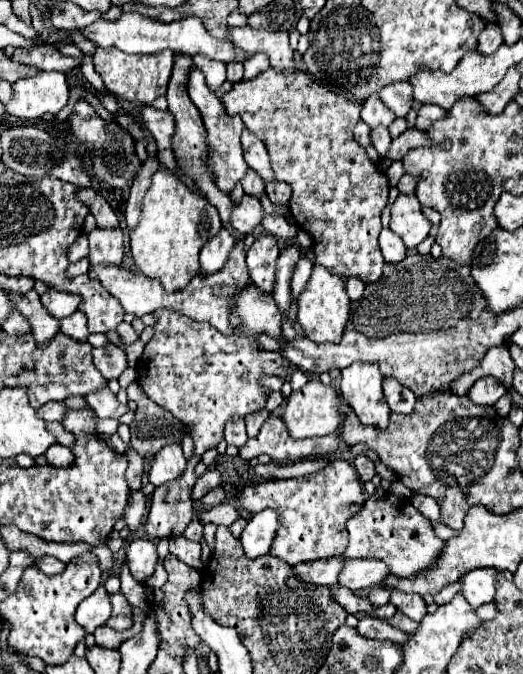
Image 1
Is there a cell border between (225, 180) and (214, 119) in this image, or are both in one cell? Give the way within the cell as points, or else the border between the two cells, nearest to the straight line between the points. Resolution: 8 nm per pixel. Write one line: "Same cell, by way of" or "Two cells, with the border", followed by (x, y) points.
Same cell, by way of (216, 158)

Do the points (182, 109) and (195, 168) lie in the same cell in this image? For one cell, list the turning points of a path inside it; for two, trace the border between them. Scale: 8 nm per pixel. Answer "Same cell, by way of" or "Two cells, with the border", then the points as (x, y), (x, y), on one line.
Same cell, by way of (194, 169)

